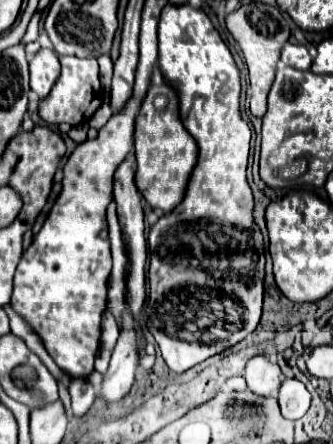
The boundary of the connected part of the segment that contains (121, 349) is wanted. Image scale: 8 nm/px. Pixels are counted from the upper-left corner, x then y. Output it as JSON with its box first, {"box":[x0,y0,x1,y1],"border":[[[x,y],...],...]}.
{"box":[99,320,139,402],"border":[[[127,320],[125,330],[121,332],[115,344],[111,364],[109,370],[105,372],[99,396],[105,402],[119,402],[131,390],[137,366],[139,366],[137,348],[133,348],[133,330],[131,330],[131,322]]]}

